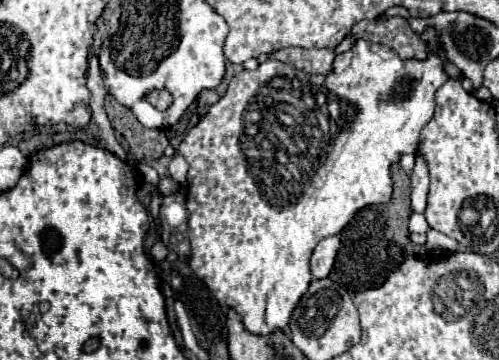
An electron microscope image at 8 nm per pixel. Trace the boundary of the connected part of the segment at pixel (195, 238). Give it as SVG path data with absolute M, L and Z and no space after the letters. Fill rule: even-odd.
M358 40L356 46L352 46L348 52L338 54L334 60L334 70L328 76L316 76L302 70L296 70L284 62L268 60L260 64L256 70L242 70L236 74L226 90L226 94L208 110L208 114L184 136L184 140L178 146L178 152L186 158L190 164L188 170L188 238L190 238L190 258L188 264L194 270L194 274L210 288L210 292L216 296L220 306L228 306L236 310L242 316L242 322L248 332L268 336L276 330L290 334L288 322L292 316L292 310L296 308L302 294L308 292L308 286L312 282L308 260L312 256L314 246L332 234L340 234L342 228L354 218L356 212L360 212L364 206L370 204L384 204L392 198L392 176L390 166L400 160L402 154L416 152L418 136L424 124L430 122L436 102L434 94L436 90L446 82L446 74L442 70L442 58L436 54L430 54L428 60L400 60L398 54L382 44L372 44L366 40ZM320 120L326 120L326 132L320 126Z

